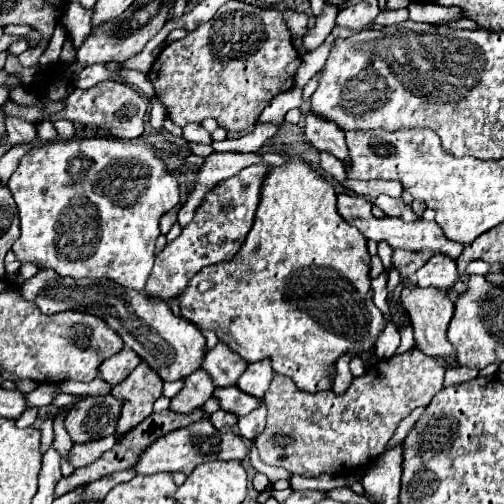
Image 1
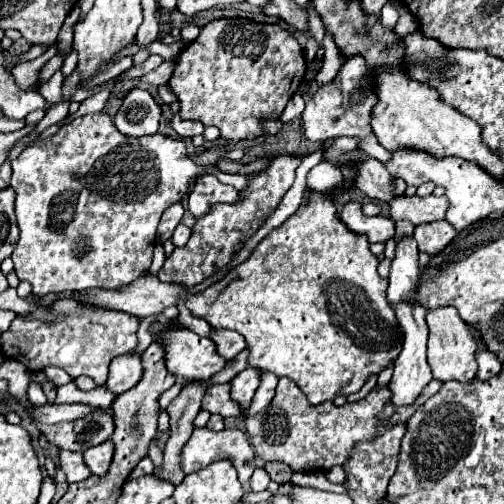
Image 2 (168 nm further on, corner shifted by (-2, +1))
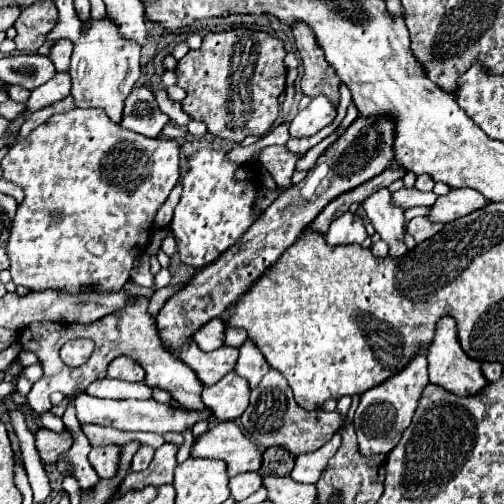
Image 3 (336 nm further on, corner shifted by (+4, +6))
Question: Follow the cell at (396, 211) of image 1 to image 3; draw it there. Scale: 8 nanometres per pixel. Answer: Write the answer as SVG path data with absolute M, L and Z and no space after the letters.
M450 188L448 194L438 196L436 202L430 206L428 218L432 222L452 222L454 218L462 218L472 210L482 208L488 204L484 196L472 188Z

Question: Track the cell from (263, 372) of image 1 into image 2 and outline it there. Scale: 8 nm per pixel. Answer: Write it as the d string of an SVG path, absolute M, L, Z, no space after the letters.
M254 367L244 369L242 373L238 373L238 375L232 379L232 383L230 383L230 387L232 387L232 389L230 389L230 397L232 397L232 401L240 403L242 415L244 415L244 411L248 411L250 401L252 401L254 393L256 393L258 385L260 385L260 373L258 373L258 369L254 369Z

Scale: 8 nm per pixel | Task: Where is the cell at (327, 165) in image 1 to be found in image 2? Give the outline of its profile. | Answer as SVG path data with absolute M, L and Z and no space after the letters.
M178 225L176 231L174 231L174 235L172 235L174 247L184 247L188 243L188 239L190 239L190 229L186 225Z

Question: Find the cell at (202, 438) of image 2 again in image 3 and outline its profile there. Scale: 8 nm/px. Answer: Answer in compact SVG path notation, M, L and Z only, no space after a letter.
M232 420L220 422L218 426L198 436L192 444L190 456L224 460L230 476L258 470L262 462L258 448L240 432L240 428Z

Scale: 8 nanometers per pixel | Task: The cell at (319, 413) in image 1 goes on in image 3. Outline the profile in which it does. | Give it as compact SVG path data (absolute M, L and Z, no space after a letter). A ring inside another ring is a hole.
M270 370L266 378L262 378L258 388L252 390L250 406L242 414L242 426L246 428L248 436L258 448L266 450L270 446L282 446L282 448L288 448L292 456L314 452L320 446L324 446L334 436L334 432L342 426L342 422L344 418L338 410L334 412L302 410L292 396L292 388L288 386L286 378L278 370ZM284 404L286 404L286 410L284 410Z

